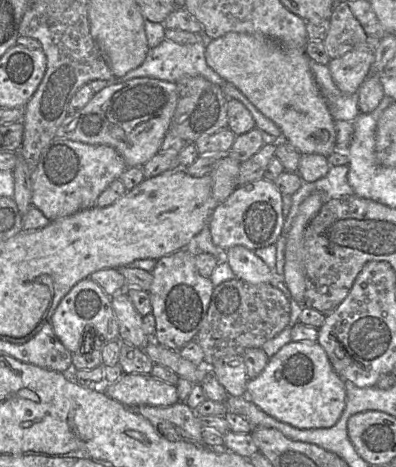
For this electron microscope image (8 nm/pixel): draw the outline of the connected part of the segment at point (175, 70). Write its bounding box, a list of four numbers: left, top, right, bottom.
[109,39,228,87]

